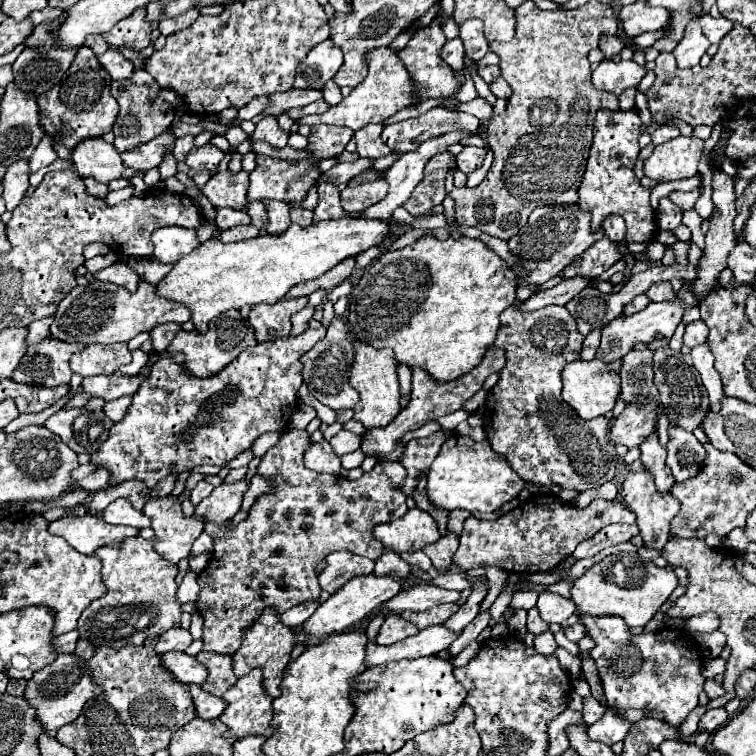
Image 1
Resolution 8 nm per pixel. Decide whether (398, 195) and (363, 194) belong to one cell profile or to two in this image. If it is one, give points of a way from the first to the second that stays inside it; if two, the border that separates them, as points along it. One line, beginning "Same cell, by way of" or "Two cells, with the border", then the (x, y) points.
Two cells, with the border (361, 212), (364, 212), (368, 207), (371, 207), (372, 205), (379, 203), (388, 194), (389, 185), (386, 179), (384, 178)

